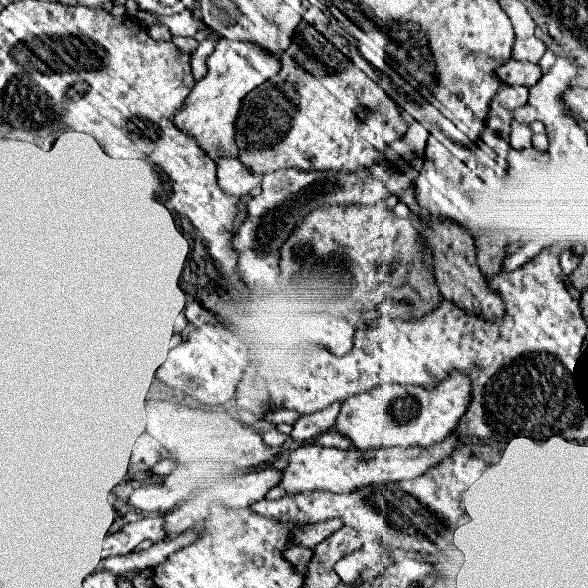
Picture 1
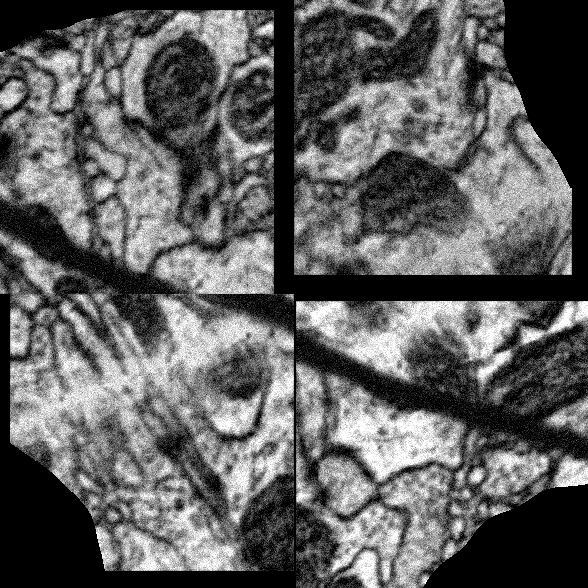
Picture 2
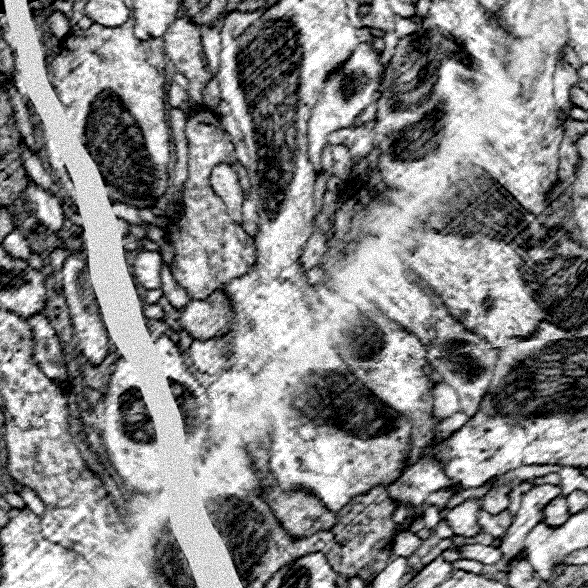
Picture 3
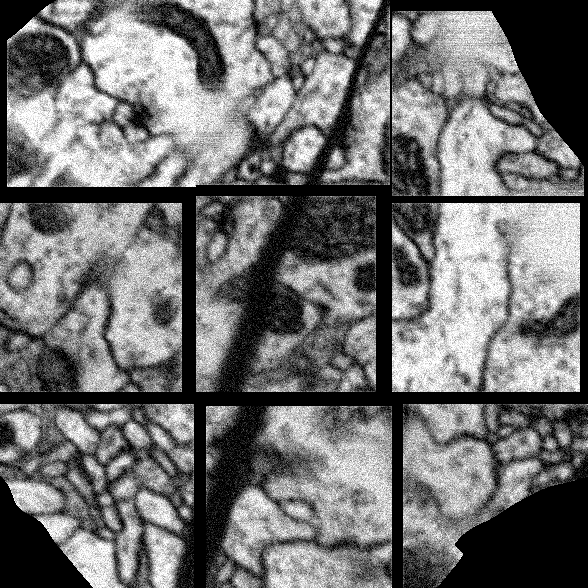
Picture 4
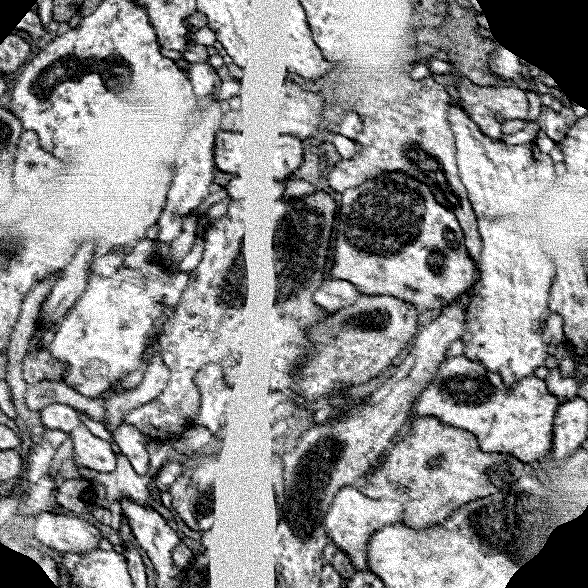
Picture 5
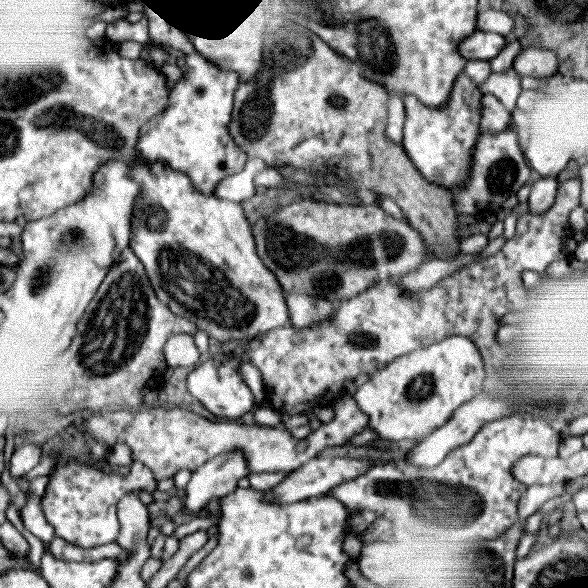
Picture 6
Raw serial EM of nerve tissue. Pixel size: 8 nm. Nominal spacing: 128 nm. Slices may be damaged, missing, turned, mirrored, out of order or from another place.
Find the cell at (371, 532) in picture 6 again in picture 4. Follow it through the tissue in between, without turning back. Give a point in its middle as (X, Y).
(111, 133)

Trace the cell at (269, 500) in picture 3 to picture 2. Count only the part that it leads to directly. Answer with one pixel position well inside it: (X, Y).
(345, 488)

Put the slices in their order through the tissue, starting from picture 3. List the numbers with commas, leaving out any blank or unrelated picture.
3, 2, 1, 6, 4, 5

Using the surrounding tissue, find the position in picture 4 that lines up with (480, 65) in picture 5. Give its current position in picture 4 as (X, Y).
(488, 109)

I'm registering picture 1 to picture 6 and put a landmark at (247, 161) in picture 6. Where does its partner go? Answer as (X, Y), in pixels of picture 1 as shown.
(263, 157)

